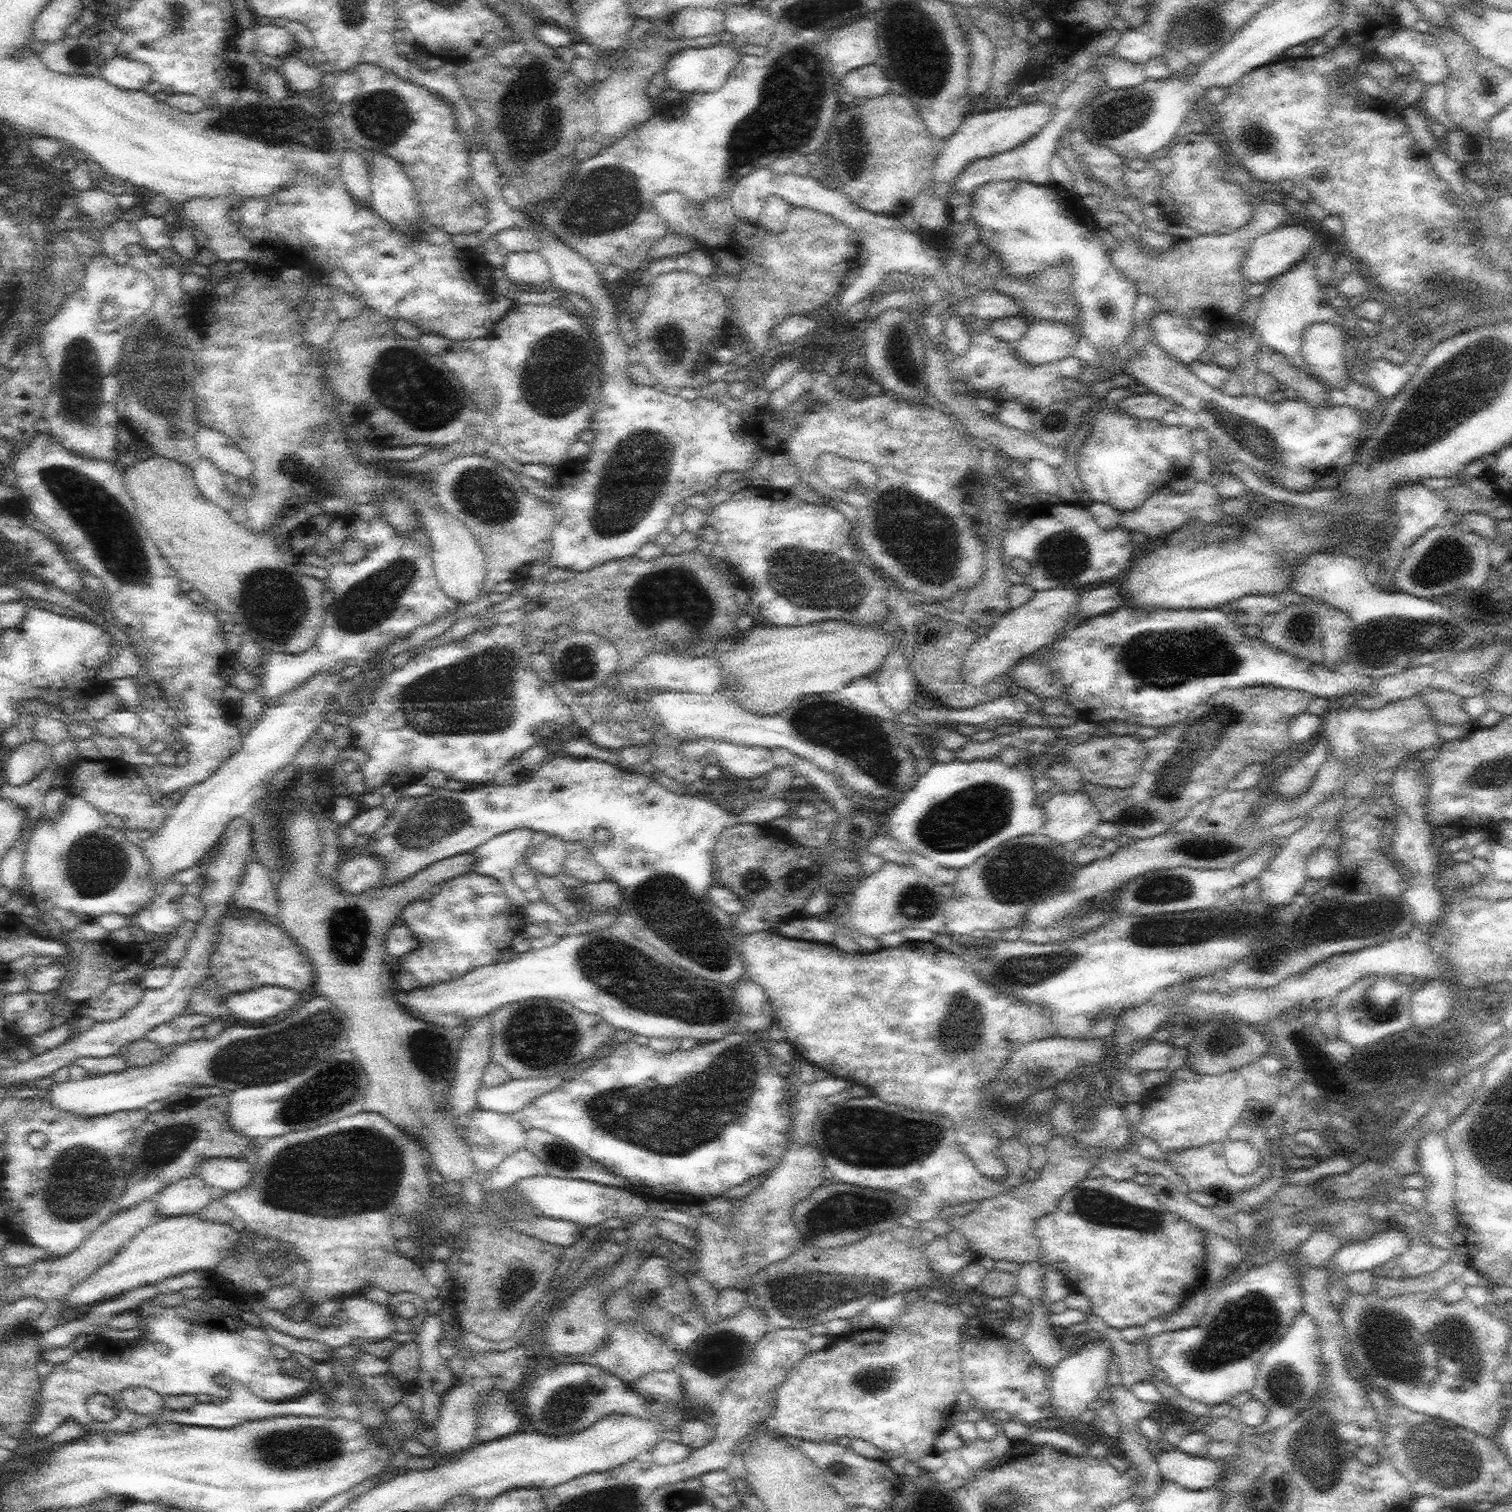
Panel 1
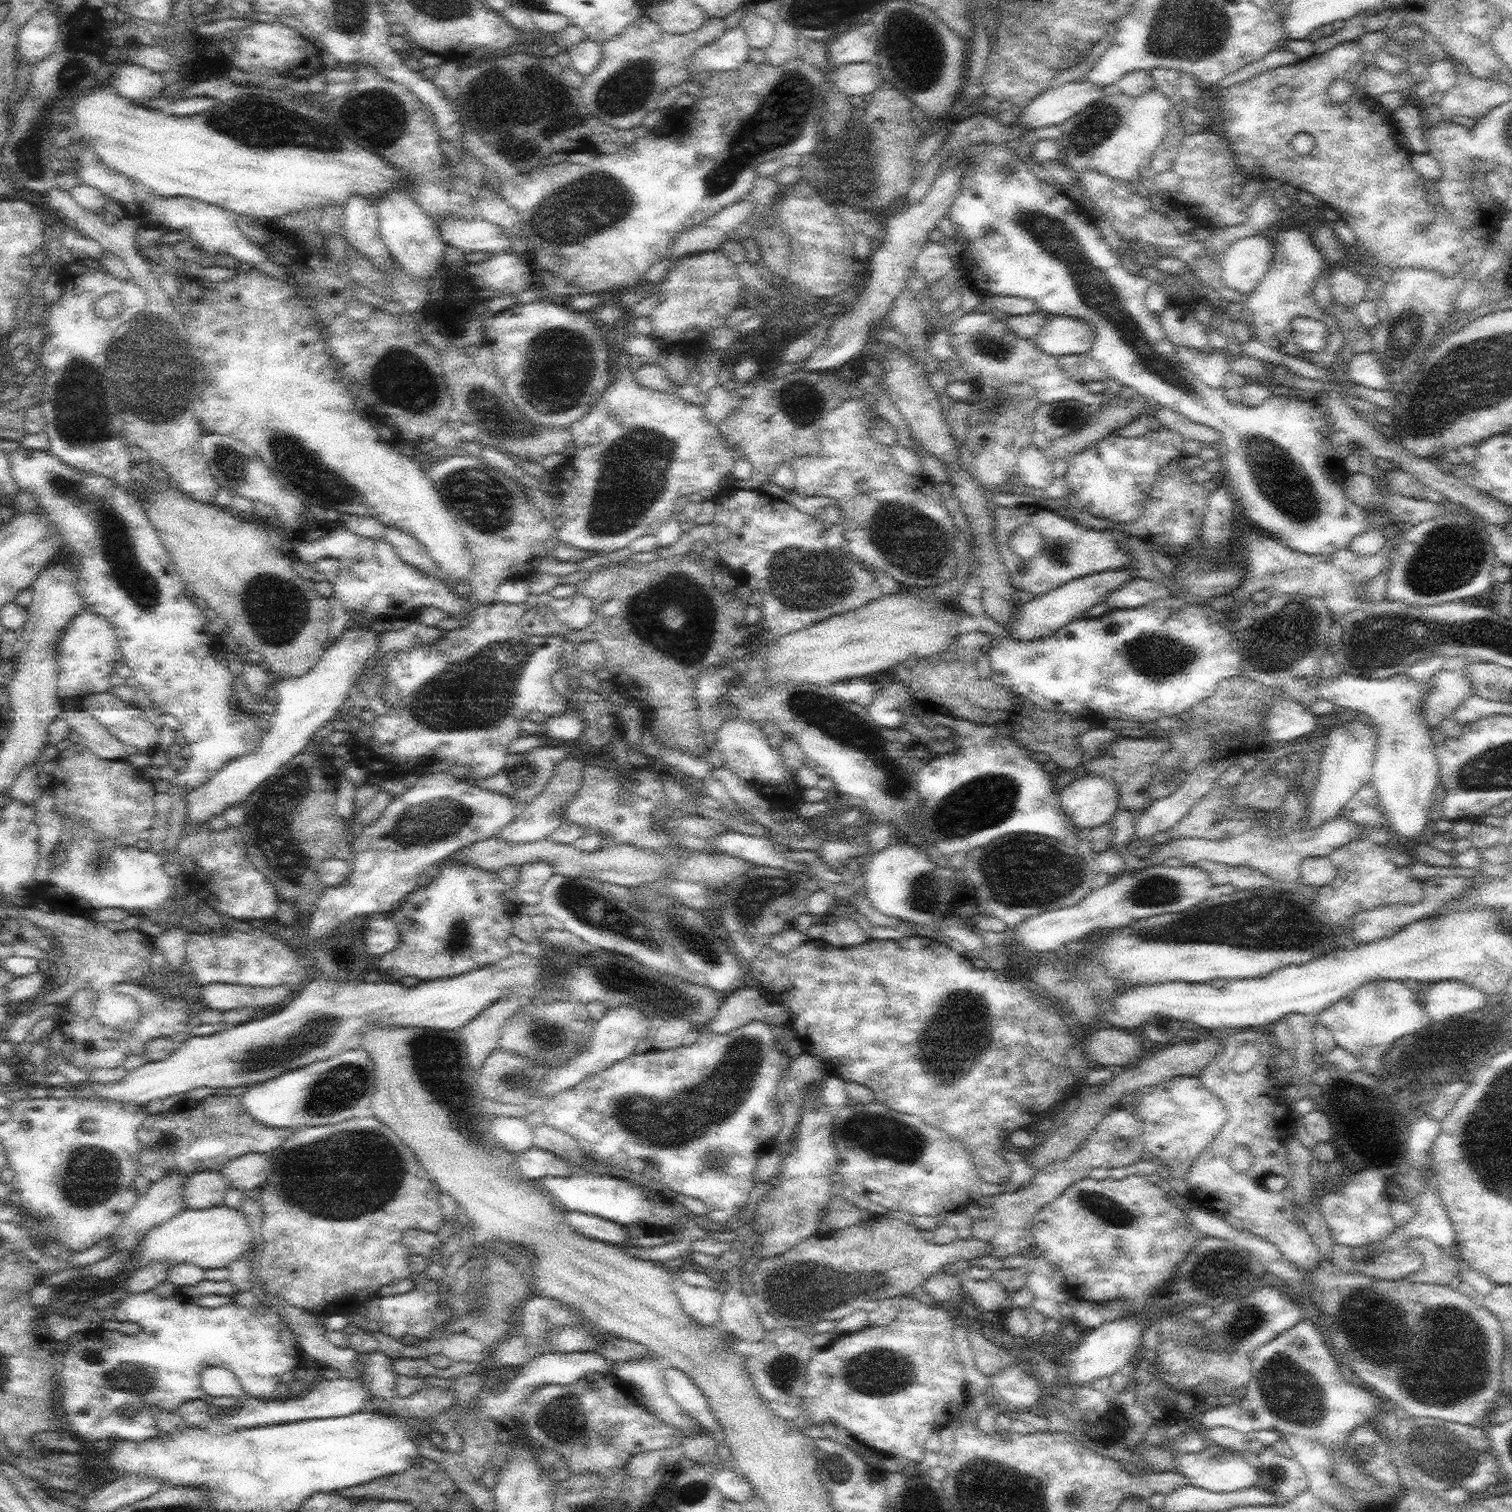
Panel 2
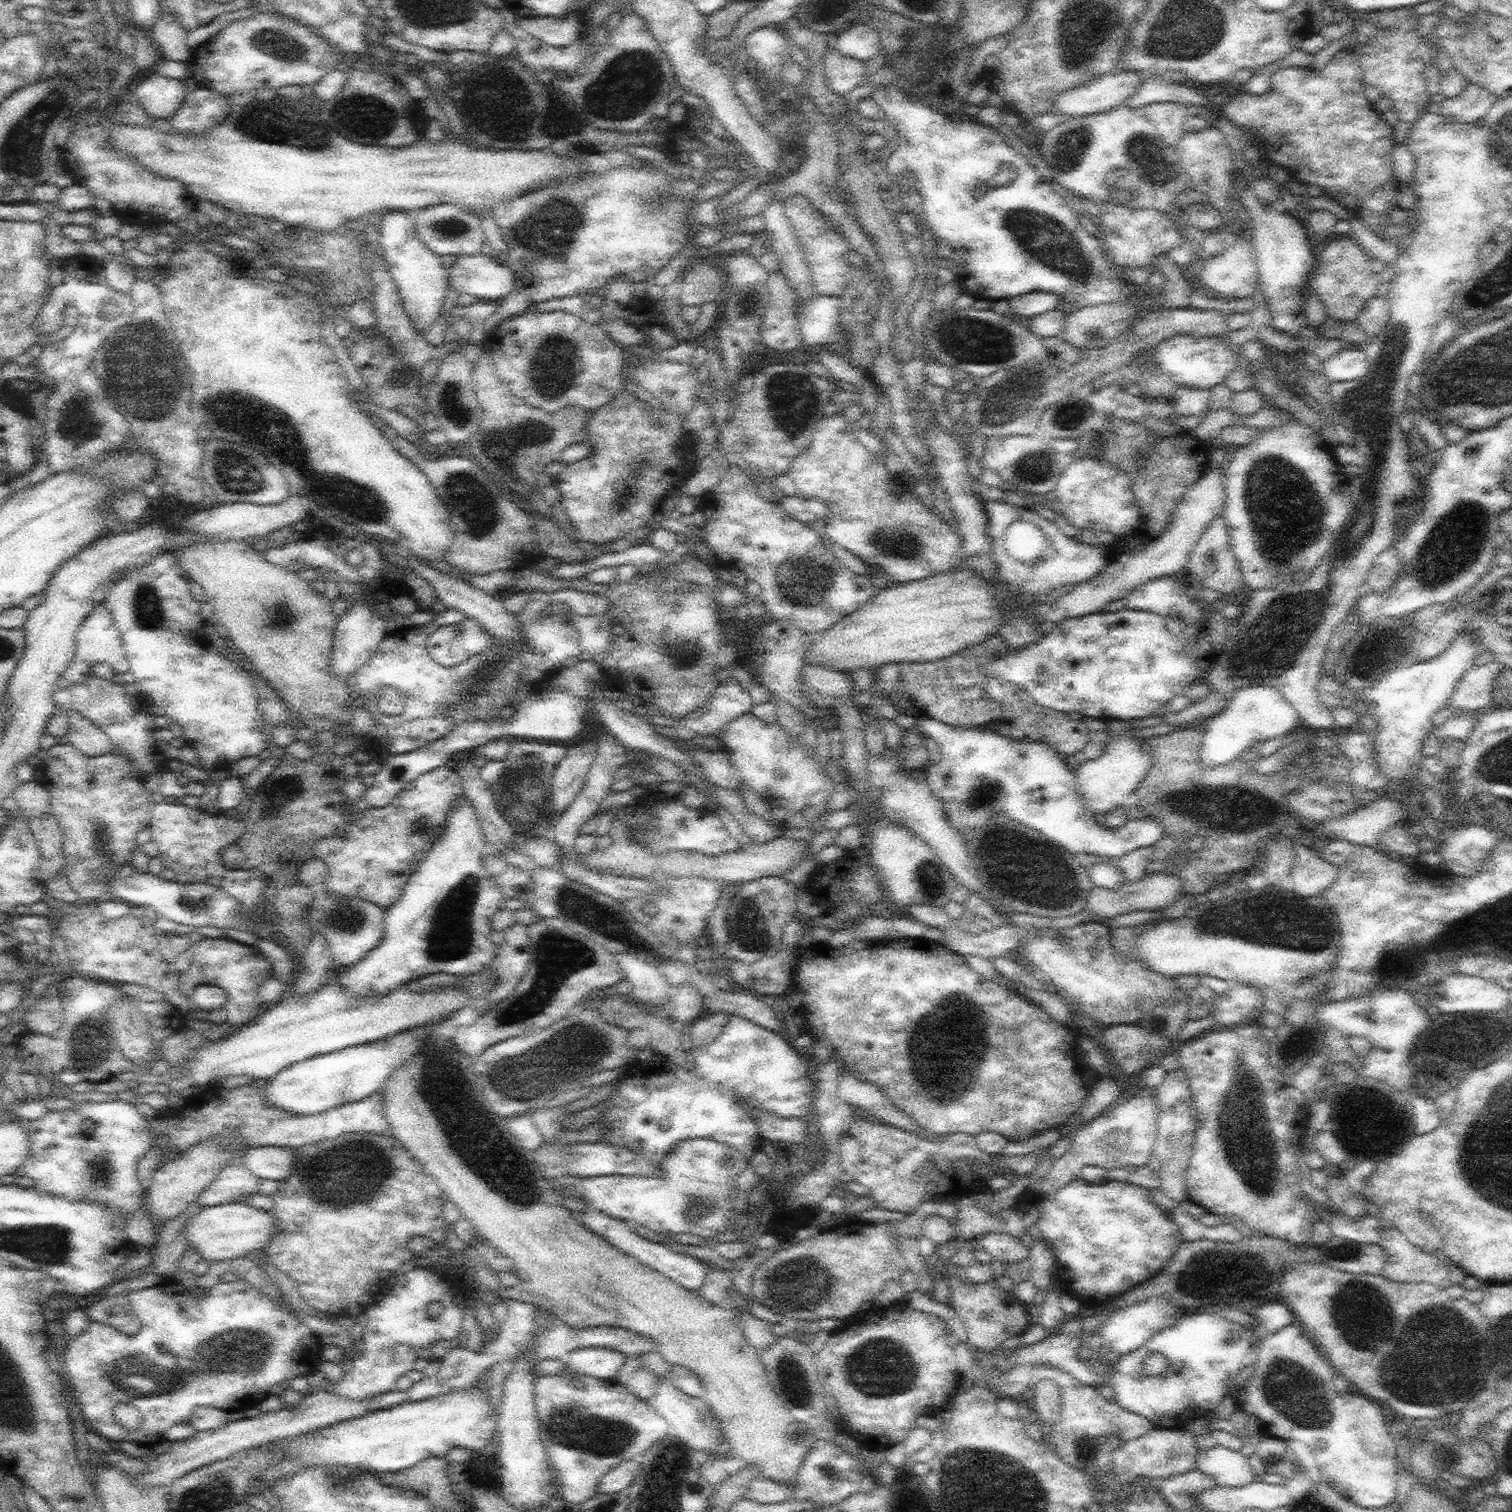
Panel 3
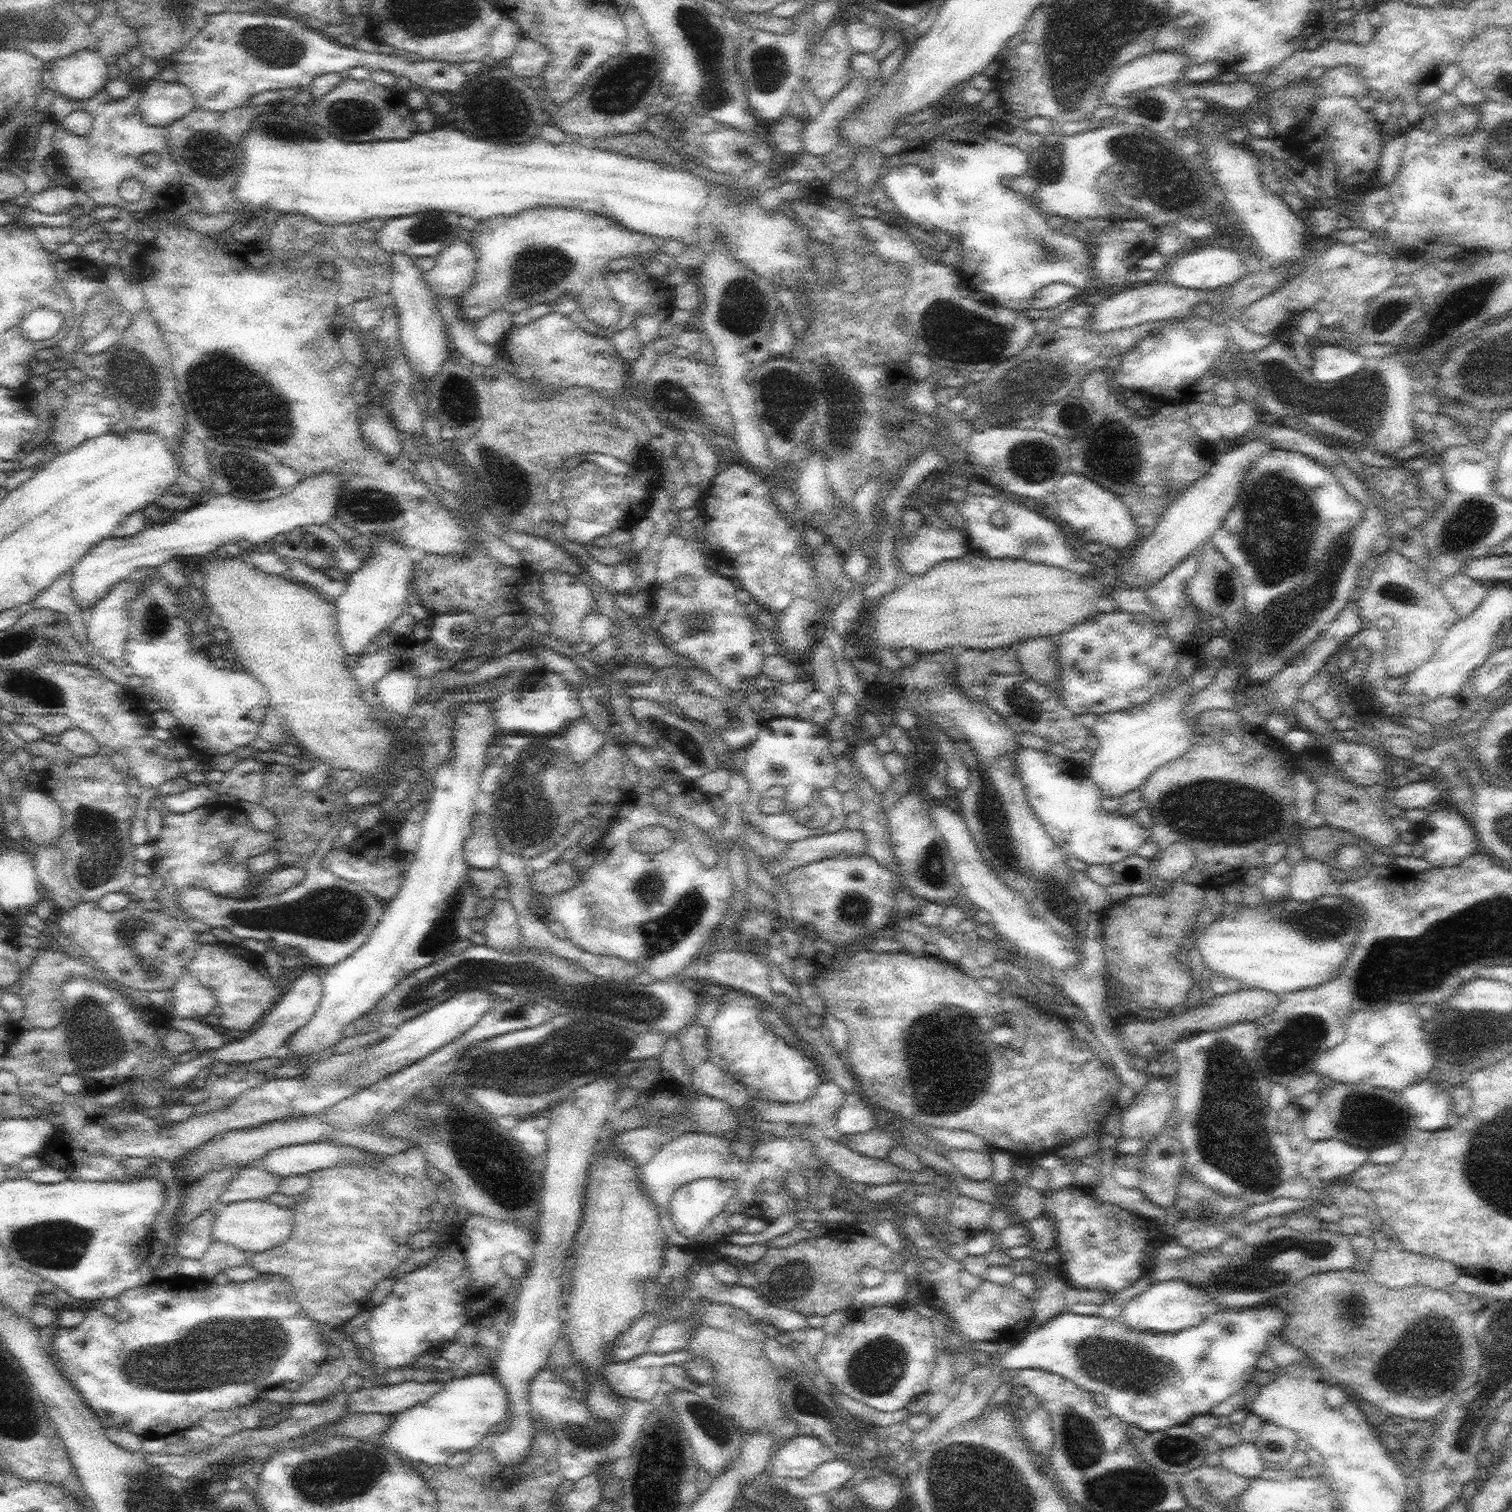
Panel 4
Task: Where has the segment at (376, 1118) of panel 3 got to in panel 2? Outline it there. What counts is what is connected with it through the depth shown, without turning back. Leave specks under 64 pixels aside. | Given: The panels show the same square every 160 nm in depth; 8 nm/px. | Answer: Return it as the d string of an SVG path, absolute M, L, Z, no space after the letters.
M224 1094L224 1095L210 1095L208 1097L204 1097L203 1099L200 1100L200 1102L196 1102L196 1104L192 1104L192 1108L190 1108L190 1106L188 1106L187 1109L184 1109L182 1106L182 1102L176 1103L174 1106L172 1106L170 1109L167 1110L167 1112L163 1112L163 1113L156 1113L155 1115L151 1115L144 1124L142 1124L142 1127L139 1129L139 1133L138 1133L138 1138L141 1144L141 1153L139 1156L139 1172L142 1176L145 1176L150 1182L154 1182L157 1180L160 1180L162 1177L168 1176L170 1173L174 1172L174 1171L178 1171L181 1175L184 1176L192 1176L193 1174L196 1174L197 1172L202 1172L202 1171L220 1171L221 1168L224 1168L226 1166L226 1164L228 1164L231 1160L234 1160L235 1158L238 1158L239 1156L244 1156L246 1153L267 1153L270 1154L275 1148L278 1148L279 1146L282 1146L282 1144L284 1144L284 1141L287 1138L290 1138L290 1135L293 1134L293 1131L298 1131L298 1130L292 1130L290 1128L274 1128L274 1126L266 1126L266 1124L260 1124L260 1122L258 1122L258 1120L254 1120L254 1118L252 1118L253 1116L246 1110L246 1107L242 1104L242 1099L241 1099L241 1095L234 1095L234 1094Z

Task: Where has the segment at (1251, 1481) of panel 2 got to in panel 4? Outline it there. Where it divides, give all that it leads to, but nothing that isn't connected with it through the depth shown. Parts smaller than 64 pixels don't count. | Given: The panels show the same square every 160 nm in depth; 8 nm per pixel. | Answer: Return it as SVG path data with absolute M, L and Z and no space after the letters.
M1240 1441L1237 1445L1224 1447L1219 1458L1212 1466L1224 1466L1248 1478L1257 1478L1268 1465L1255 1442Z

